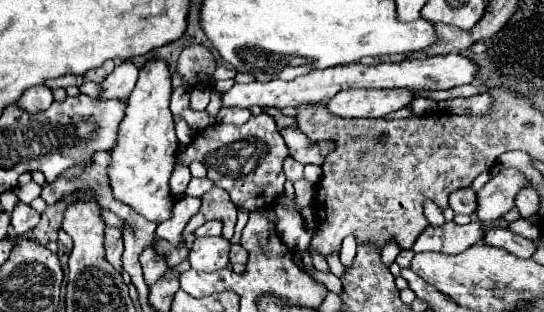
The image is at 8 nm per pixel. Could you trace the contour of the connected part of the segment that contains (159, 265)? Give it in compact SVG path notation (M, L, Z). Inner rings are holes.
M154 238L140 254L140 264L142 264L142 270L144 270L144 278L146 282L152 286L156 282L158 276L164 276L166 270L168 270L168 264L166 264L166 258L162 258L162 254L158 254L154 250L154 242L158 238Z

